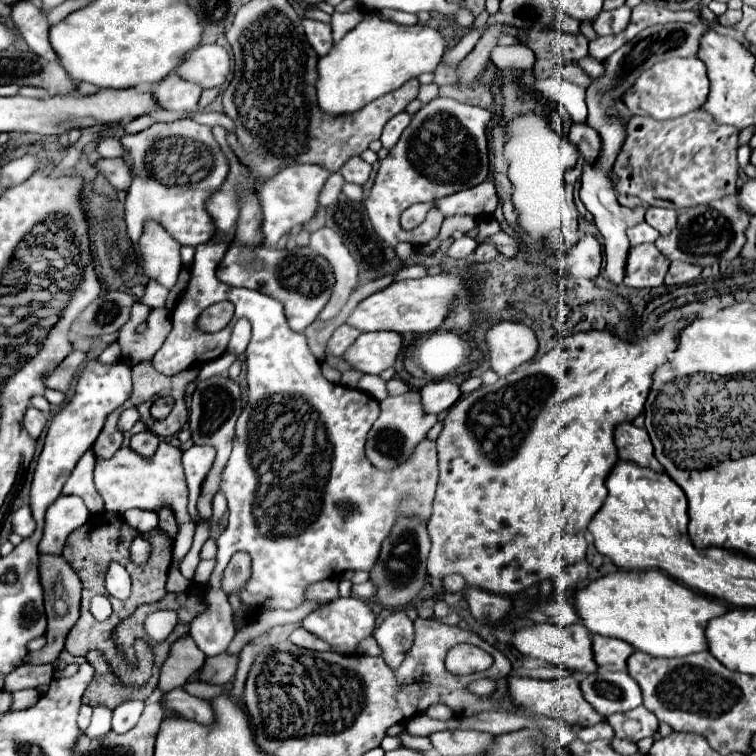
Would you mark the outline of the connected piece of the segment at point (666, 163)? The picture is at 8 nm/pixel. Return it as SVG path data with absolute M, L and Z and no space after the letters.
M696 109L670 121L636 115L628 123L624 151L614 163L614 173L620 177L616 191L622 195L636 195L652 207L674 211L722 199L736 191L740 169L736 149L738 133L734 127L714 123L714 117L704 109Z

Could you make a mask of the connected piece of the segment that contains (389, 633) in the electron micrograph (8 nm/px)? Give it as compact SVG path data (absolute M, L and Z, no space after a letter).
M394 611L390 617L386 617L374 631L374 639L382 647L382 657L386 663L390 667L398 667L414 641L414 625L406 611Z

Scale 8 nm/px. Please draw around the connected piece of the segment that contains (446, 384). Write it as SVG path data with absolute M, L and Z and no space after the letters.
M442 379L442 381L432 381L432 383L424 385L420 389L420 395L422 395L424 411L438 415L438 413L450 409L458 401L460 389L458 389L458 385Z

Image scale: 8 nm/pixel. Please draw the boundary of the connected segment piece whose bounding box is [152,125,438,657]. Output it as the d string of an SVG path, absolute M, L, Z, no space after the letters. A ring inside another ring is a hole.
M216 125L212 127L212 135L220 143L230 163L228 179L206 201L206 209L212 215L214 227L216 227L214 239L210 239L214 243L204 243L196 247L196 257L190 267L190 273L192 273L190 285L182 301L178 301L178 305L172 309L172 331L152 359L152 365L156 371L164 375L176 375L193 365L208 363L222 356L226 352L232 329L238 319L248 317L252 323L252 343L246 349L248 409L244 409L242 415L238 417L234 449L220 475L220 487L218 487L218 491L224 493L228 501L228 511L234 511L234 523L230 523L228 529L216 541L218 563L208 582L210 593L204 595L208 603L208 611L198 615L198 619L194 619L190 627L190 637L194 639L198 649L204 651L208 657L224 653L228 643L236 634L232 607L236 611L240 603L246 603L250 605L252 611L276 609L276 607L296 609L298 605L304 603L304 593L312 583L332 579L336 575L342 575L348 569L356 569L356 571L360 569L360 571L370 573L378 559L378 547L382 547L382 543L386 541L386 535L390 535L398 519L416 517L416 519L422 519L422 523L430 521L432 501L434 501L434 491L436 491L436 481L438 481L436 445L434 441L428 441L428 439L424 439L414 449L408 463L396 467L390 473L370 467L370 461L364 455L364 443L366 443L366 433L370 431L372 423L380 415L378 401L360 389L350 389L350 387L330 383L322 375L320 363L308 349L304 333L296 333L288 327L282 303L278 303L274 297L268 297L260 291L230 287L216 279L214 275L216 267L234 237L234 229L238 221L238 193L248 183L248 179L244 177L244 167L240 165L238 157L226 143L226 129ZM220 301L234 303L235 313L232 321L220 332L200 333L194 327L194 321L206 307ZM236 551L246 551L252 557L252 577L238 597L227 599L227 595L219 591L220 579L222 579L222 571L226 569L230 557Z

